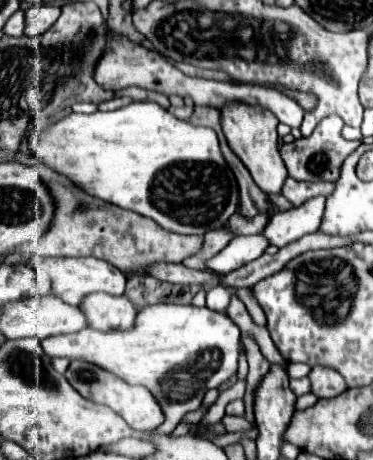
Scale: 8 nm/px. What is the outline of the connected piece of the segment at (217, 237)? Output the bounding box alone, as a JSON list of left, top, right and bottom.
[182,228,234,276]

